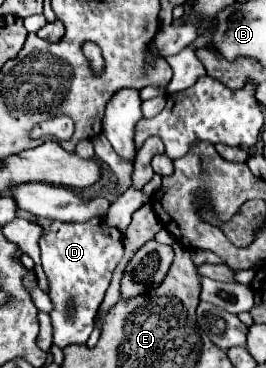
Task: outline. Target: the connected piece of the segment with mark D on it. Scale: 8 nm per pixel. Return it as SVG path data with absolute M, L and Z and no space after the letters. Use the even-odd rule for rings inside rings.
M17 209L17 217L33 221L43 229L39 237L39 247L41 247L41 265L49 281L49 299L55 309L51 313L53 345L63 349L69 343L87 343L93 331L93 317L105 297L113 269L123 257L121 231L109 227L105 217L93 217L85 223L67 223L67 221L35 217L33 213L19 211L19 209ZM67 305L71 305L73 309L71 319L63 315Z

